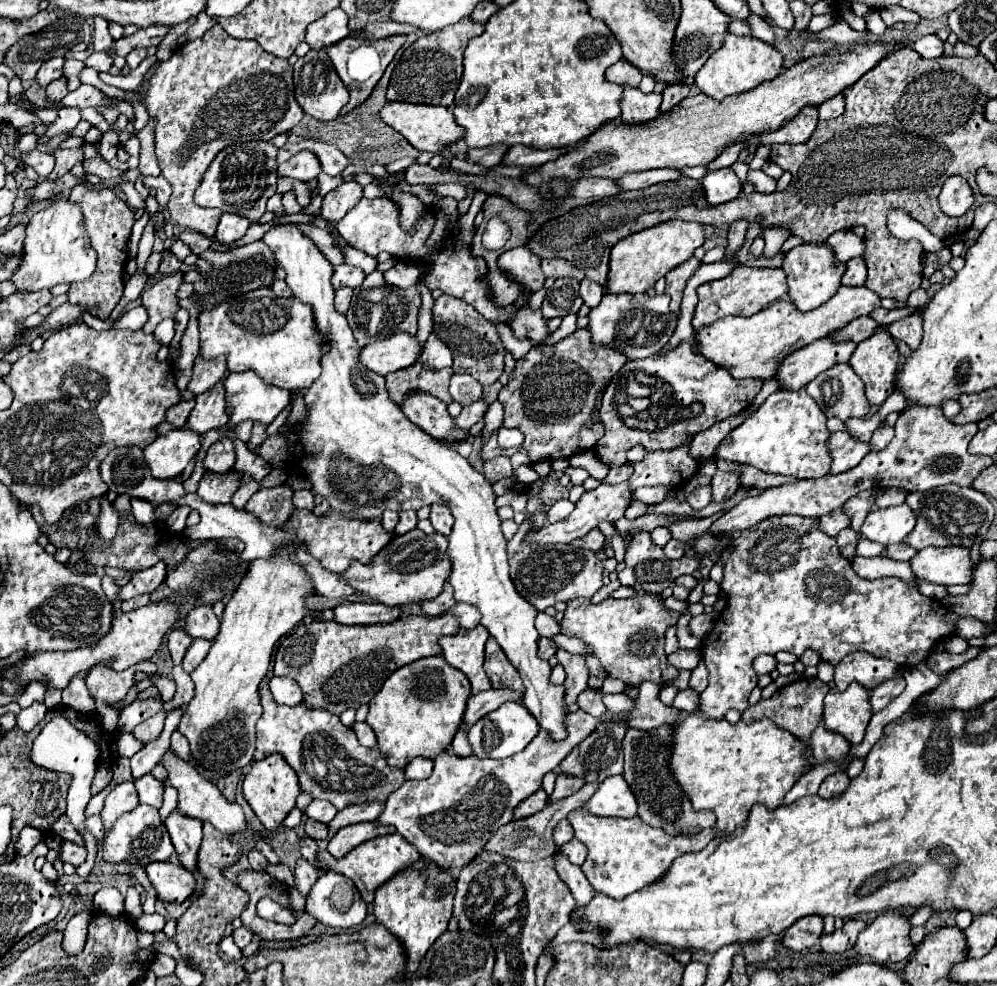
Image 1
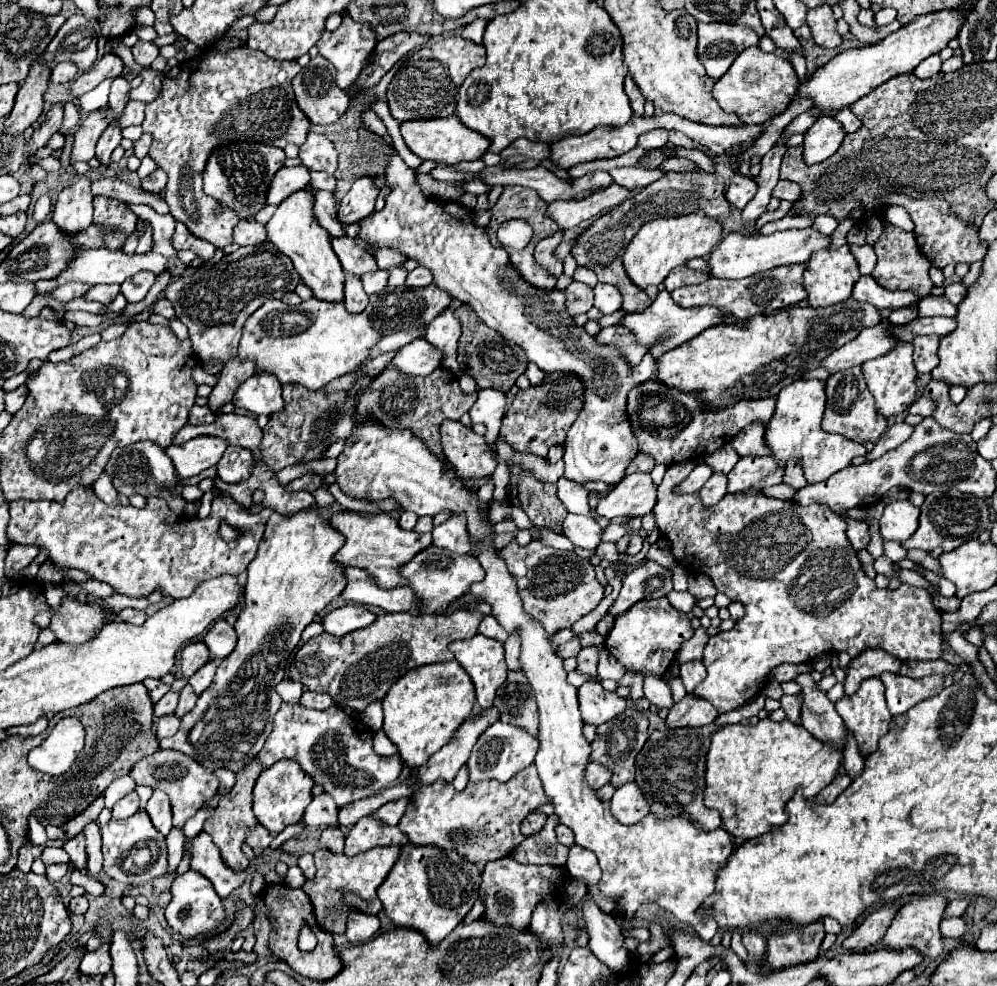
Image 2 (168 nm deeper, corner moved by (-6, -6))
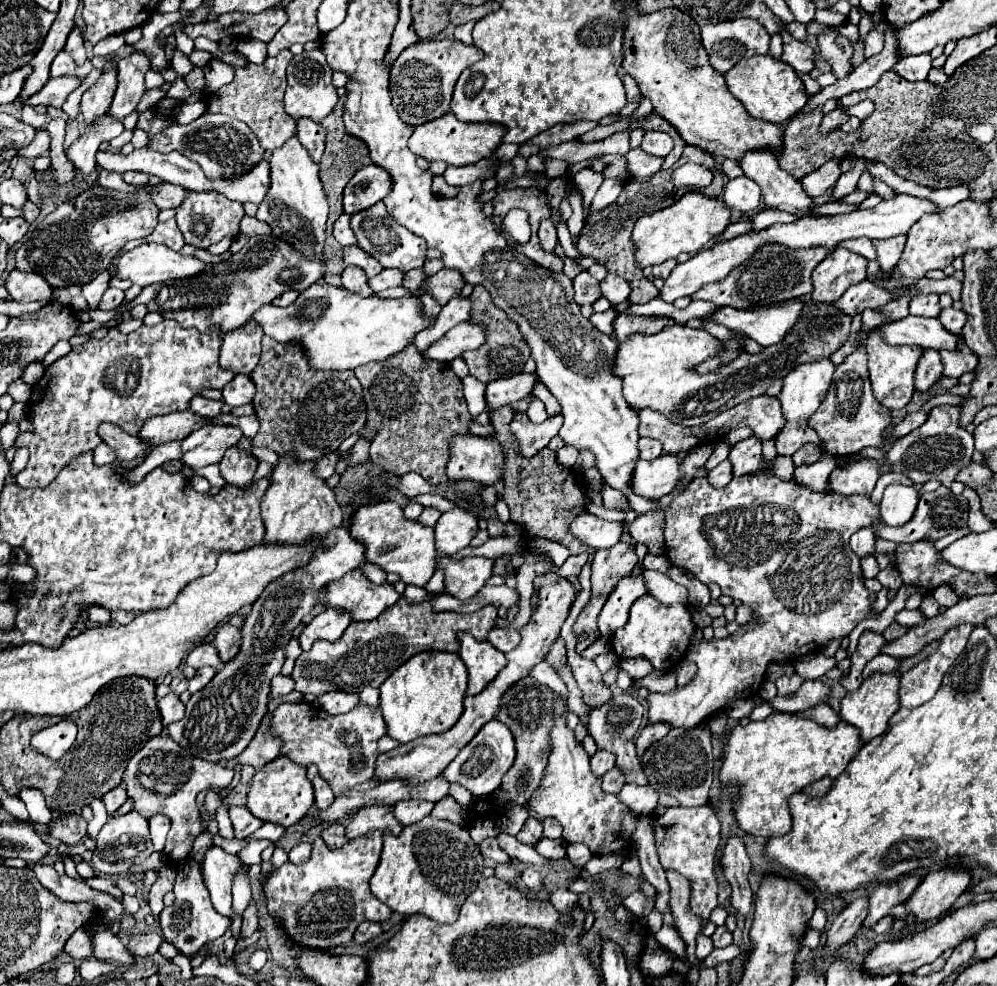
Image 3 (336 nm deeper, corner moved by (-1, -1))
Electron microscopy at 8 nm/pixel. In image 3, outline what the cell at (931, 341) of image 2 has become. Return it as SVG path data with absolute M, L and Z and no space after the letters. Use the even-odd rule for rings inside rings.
M925 349L915 371L915 389L921 393L931 391L941 379L941 375L943 375L943 365L939 353L933 349Z

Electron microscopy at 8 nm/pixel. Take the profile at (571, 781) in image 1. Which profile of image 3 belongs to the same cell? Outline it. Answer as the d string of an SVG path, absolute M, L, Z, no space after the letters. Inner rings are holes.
M597 751L593 757L591 757L591 771L597 775L597 777L603 777L605 771L613 769L615 767L615 757L613 753L609 751Z

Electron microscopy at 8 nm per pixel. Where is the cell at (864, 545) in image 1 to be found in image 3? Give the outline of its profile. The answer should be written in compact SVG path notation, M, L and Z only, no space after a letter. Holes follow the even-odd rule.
M887 567L887 569L881 569L879 575L877 575L877 581L885 587L885 589L899 589L903 585L899 573L895 567Z

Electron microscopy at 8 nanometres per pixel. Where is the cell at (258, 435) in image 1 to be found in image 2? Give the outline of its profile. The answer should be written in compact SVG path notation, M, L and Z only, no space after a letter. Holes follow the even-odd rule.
M282 386L284 396L284 410L270 416L270 422L262 430L262 450L260 458L270 466L270 470L280 472L282 468L298 462L308 462L314 458L322 458L322 452L336 442L338 438L344 440L352 430L352 410L354 402L346 398L344 392L324 394L324 392L310 392L304 386Z

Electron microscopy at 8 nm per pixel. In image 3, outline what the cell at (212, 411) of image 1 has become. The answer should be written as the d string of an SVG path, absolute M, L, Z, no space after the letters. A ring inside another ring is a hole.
M253 319L237 327L237 331L229 331L221 345L221 367L249 375L259 363L261 337L261 327Z

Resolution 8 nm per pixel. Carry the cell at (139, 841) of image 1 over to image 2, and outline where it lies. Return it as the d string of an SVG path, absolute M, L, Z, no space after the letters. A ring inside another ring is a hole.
M144 810L136 812L134 816L126 818L126 820L110 820L106 826L100 828L100 832L102 832L104 872L106 872L110 878L114 878L114 880L118 880L118 882L122 882L122 884L144 884L144 882L150 882L150 880L154 880L154 878L166 874L166 870L168 870L166 838L164 838L162 834L158 834L158 830L154 828L150 816L148 816ZM150 840L156 842L156 846L158 846L158 856L156 856L156 860L154 860L152 864L140 868L140 866L134 864L132 856L134 856L134 852L136 852L138 848L146 846Z

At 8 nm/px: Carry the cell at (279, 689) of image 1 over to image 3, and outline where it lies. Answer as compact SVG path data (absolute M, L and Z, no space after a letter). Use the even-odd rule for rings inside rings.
M331 691L315 699L315 705L327 711L329 715L349 713L357 703L359 703L359 693L343 693L343 691Z

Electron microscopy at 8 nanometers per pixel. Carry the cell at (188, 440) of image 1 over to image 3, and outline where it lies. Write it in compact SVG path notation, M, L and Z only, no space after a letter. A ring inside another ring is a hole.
M205 425L181 441L183 463L191 469L219 463L223 453L243 437L239 427Z

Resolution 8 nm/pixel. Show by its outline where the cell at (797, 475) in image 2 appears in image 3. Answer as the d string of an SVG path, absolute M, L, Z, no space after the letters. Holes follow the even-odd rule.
M806 443L798 451L792 455L792 459L796 466L811 465L821 457L821 450L811 443Z

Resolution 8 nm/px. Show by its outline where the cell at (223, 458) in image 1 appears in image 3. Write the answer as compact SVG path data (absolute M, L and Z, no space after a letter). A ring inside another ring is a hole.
M231 447L229 451L225 451L225 457L221 459L219 467L221 467L221 475L227 481L227 485L245 489L253 483L257 459L239 447Z

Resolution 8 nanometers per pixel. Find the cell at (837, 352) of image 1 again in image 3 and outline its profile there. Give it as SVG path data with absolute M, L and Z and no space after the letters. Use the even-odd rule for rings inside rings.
M907 315L901 321L881 325L879 331L883 333L889 345L919 345L923 349L947 349L953 351L959 345L959 337L945 331L939 319L915 317Z

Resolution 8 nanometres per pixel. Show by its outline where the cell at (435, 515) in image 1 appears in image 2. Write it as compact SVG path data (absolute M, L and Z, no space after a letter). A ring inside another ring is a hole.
M460 514L458 518L448 518L444 524L436 526L432 530L434 536L434 544L454 550L458 554L466 554L470 552L470 538L466 528L466 518Z

